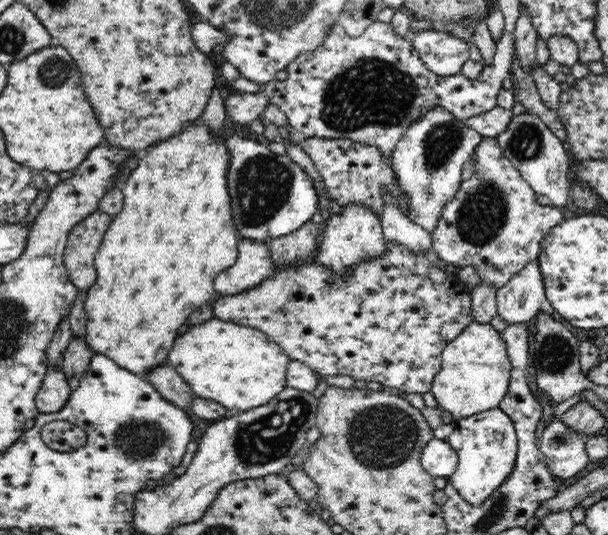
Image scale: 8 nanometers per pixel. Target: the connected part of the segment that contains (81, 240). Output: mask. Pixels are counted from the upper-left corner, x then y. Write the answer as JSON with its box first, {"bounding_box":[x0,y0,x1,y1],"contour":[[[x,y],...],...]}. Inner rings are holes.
{"bounding_box":[63,211,112,292],"contour":[[[94,211],[68,233],[63,261],[70,281],[80,292],[87,291],[96,283],[95,254],[112,219],[112,215]]]}

